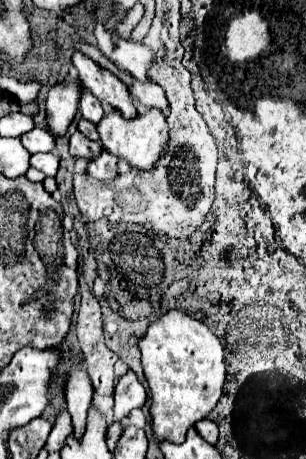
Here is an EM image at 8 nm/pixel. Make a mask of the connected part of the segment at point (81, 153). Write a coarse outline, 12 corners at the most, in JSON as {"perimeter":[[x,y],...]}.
{"perimeter":[[78,129],[70,135],[74,157],[94,157],[100,143],[90,141]]}

